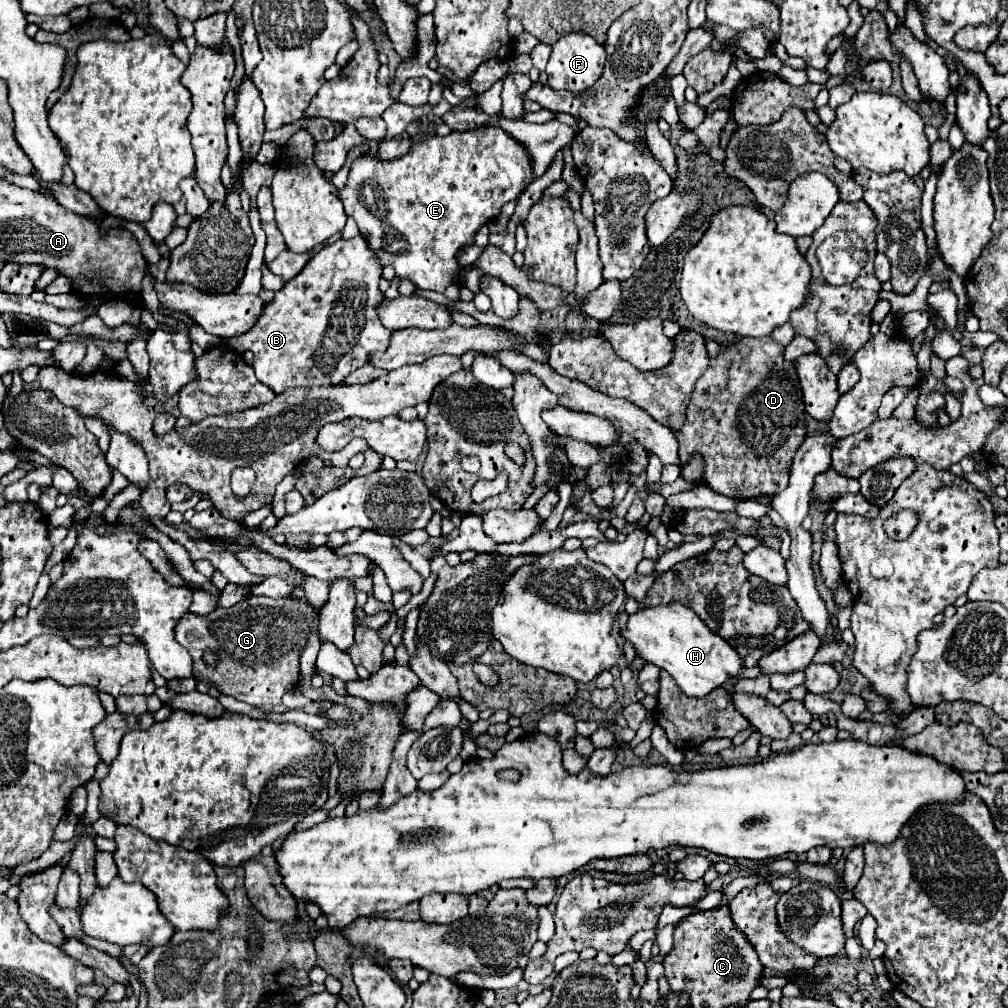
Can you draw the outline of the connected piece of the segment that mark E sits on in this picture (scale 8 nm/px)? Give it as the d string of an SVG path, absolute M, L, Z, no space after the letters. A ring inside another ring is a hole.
M481 126L481 128L475 128L475 130L467 130L467 132L451 132L447 136L429 136L427 140L419 142L419 144L413 144L411 150L407 154L403 154L401 158L395 158L395 160L377 160L375 156L373 158L355 158L351 162L351 168L349 168L349 178L347 178L347 184L343 190L337 190L337 196L341 198L343 202L343 208L347 212L347 216L351 216L357 226L359 226L359 232L361 236L365 236L365 240L369 242L369 250L373 248L373 254L377 254L381 266L393 266L395 274L399 278L405 278L405 280L411 280L417 288L421 290L433 290L433 292L441 292L445 294L451 302L459 302L459 290L461 290L461 266L457 262L457 252L463 248L463 246L469 246L473 244L473 238L475 238L475 232L487 224L491 218L499 216L503 204L507 204L509 200L517 198L521 194L521 190L529 184L529 180L533 178L533 172L531 172L531 162L527 158L527 152L525 148L513 140L507 132L503 132L501 128L497 126Z

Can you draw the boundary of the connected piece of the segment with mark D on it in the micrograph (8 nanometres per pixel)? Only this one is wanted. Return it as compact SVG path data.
M741 338L739 342L719 346L721 352L709 358L709 368L697 380L687 400L687 420L677 434L681 462L687 462L693 452L703 454L705 484L713 492L735 500L779 494L789 482L793 452L797 452L805 436L805 404L795 364L783 358L785 348L773 338Z

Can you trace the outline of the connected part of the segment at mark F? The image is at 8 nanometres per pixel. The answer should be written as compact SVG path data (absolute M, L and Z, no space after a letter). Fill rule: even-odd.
M573 32L565 34L559 42L553 44L553 52L547 64L547 76L549 76L549 86L553 90L569 90L569 92L581 92L591 88L603 74L605 66L605 48L595 40L589 38L589 34L583 32Z

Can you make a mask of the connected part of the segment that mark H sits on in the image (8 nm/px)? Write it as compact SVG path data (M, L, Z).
M681 602L639 608L635 614L629 614L627 626L621 628L619 634L635 648L635 654L639 654L643 662L667 670L689 698L707 696L727 682L727 678L743 670L741 656L723 638L713 634L705 622Z

